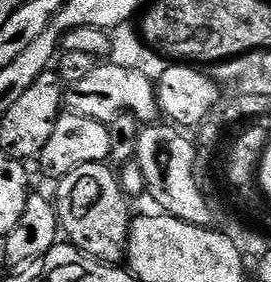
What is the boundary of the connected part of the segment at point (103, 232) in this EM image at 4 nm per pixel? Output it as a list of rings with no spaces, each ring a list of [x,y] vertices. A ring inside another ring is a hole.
[[[92,162],[67,172],[56,183],[55,209],[60,229],[69,237],[68,245],[94,263],[121,264],[127,258],[131,213],[116,176],[107,167],[105,162]]]

